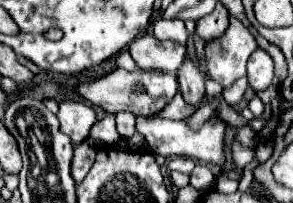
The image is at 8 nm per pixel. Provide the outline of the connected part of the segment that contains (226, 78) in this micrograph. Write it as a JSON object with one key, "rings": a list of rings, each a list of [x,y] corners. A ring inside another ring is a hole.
{"rings":[[[230,18],[224,36],[206,44],[204,64],[208,76],[218,84],[224,84],[224,88],[234,84],[238,78],[246,76],[246,62],[256,48],[254,36],[242,26],[242,22]]]}

